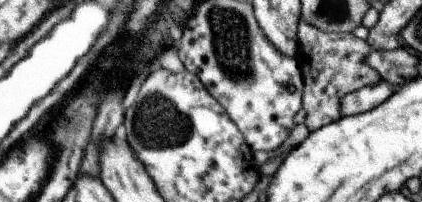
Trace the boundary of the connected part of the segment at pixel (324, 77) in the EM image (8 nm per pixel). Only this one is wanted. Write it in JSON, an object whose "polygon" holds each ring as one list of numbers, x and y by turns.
{"polygon":[[303,18,299,35,300,50,297,51,295,60,304,71,304,107,307,111,305,124,312,133,341,117,340,100,343,95,377,84,381,78,364,61,370,51,366,40,359,39,352,33,321,32]]}

